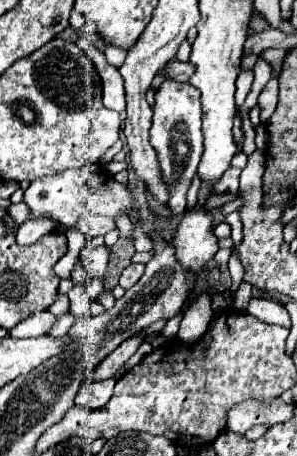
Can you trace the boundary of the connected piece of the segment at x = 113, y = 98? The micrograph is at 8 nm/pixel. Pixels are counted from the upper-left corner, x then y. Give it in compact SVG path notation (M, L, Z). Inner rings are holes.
M80 36L78 46L92 58L92 62L98 68L98 74L102 78L102 86L104 86L104 104L106 108L114 108L116 112L124 112L126 102L124 102L124 80L118 72L116 66L108 64L106 56L94 46L94 42L88 36Z

